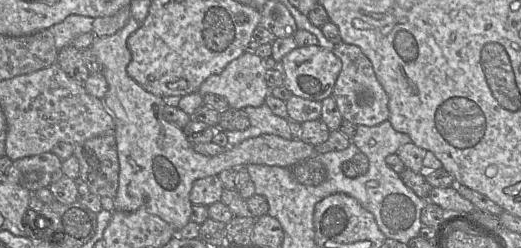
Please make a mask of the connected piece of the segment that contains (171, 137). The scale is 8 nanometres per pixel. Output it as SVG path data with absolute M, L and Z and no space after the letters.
M130 17L122 29L110 36L95 37L90 46L108 84L103 103L113 116L115 125L119 160L119 184L113 198L115 211L145 209L167 222L177 232L190 221L190 192L195 180L218 175L226 169L246 167L249 164L290 168L318 154L313 145L300 139L287 140L271 134L248 138L233 147L225 147L224 151L216 156L205 156L195 152L183 129L162 117L163 107L177 107L181 96L153 95L127 74L126 68L131 61L127 39L139 26L140 23Z

